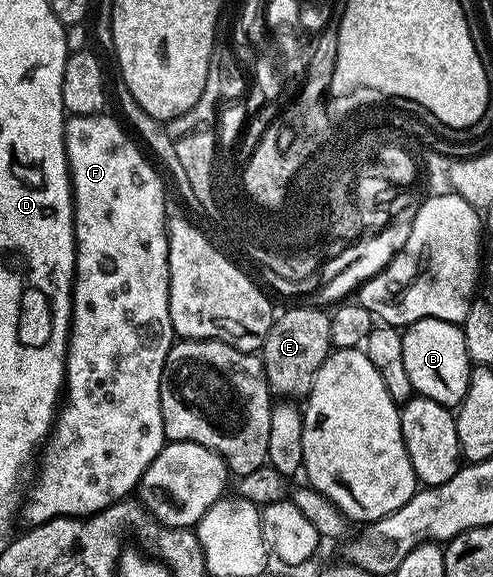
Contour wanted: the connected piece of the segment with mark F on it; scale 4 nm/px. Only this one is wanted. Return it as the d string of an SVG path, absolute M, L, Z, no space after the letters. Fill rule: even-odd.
M110 113L96 115L70 115L64 129L64 145L70 166L70 189L74 192L74 240L76 241L76 261L74 262L74 292L72 293L72 313L70 314L70 340L66 350L66 385L64 402L54 420L54 428L50 436L40 448L40 458L37 460L38 476L34 484L24 495L20 507L21 518L27 519L27 524L43 523L69 515L94 515L103 511L113 503L121 503L126 495L135 490L142 479L144 469L156 461L156 453L166 446L168 440L164 433L164 417L160 413L160 381L164 373L164 361L170 348L176 342L172 317L168 309L170 296L170 274L168 273L168 237L166 236L166 191L162 188L162 179L158 176L159 168L149 158L142 156L143 148L137 142L126 136L127 128L121 122L110 116Z

